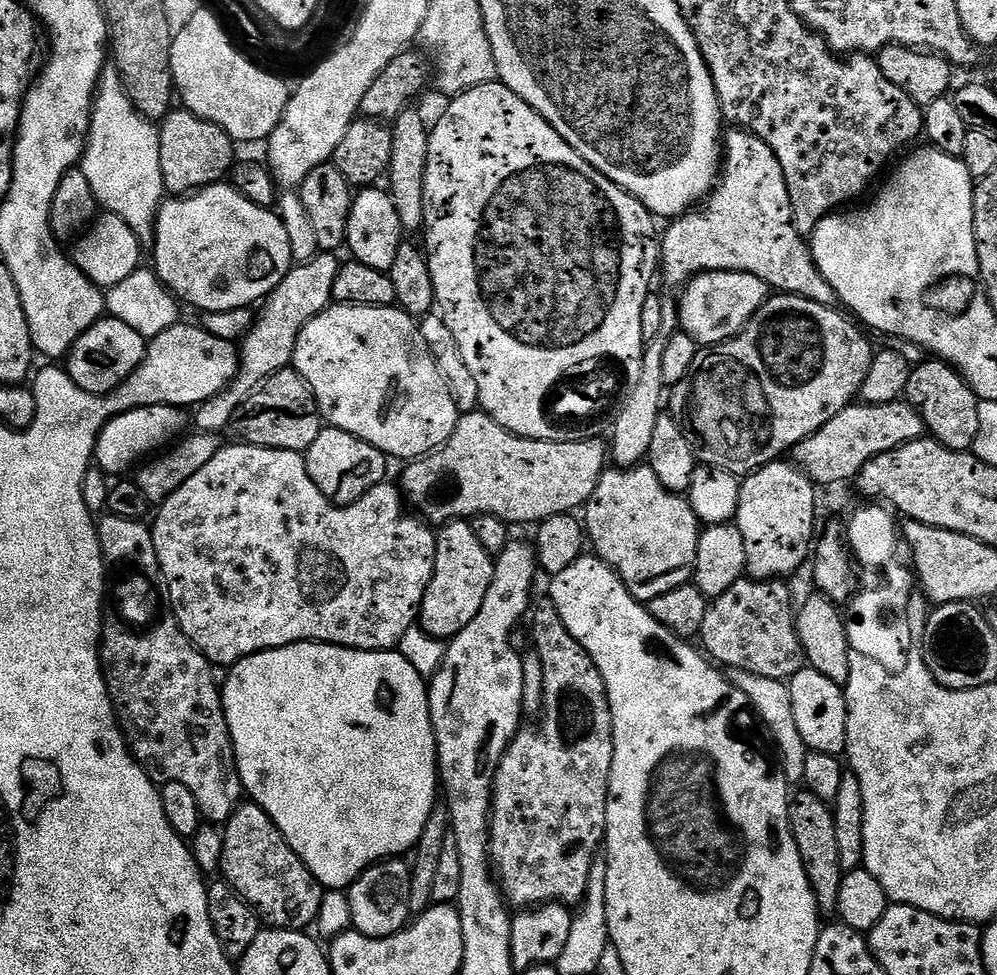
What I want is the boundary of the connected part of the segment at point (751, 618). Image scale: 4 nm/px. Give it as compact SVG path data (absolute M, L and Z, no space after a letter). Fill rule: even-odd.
M742 578L734 582L721 596L715 597L708 605L708 613L700 627L699 643L703 651L717 665L728 665L729 669L748 671L750 674L761 675L762 678L787 681L799 668L805 667L804 651L796 633L794 623L794 603L788 597L787 583L779 579L757 580Z

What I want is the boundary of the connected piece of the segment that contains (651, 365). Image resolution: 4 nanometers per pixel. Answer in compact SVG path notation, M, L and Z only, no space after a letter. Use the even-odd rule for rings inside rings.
M675 299L664 300L662 306L662 330L660 335L647 341L642 357L642 371L638 379L631 385L626 399L619 405L615 413L616 421L612 424L612 448L610 444L610 460L613 465L621 467L636 466L648 455L650 434L662 413L660 403L664 400L666 381L662 374L662 350L666 350L668 337L678 328L678 304Z

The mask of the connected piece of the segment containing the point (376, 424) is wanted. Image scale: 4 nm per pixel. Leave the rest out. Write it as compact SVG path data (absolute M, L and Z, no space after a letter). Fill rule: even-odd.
M336 302L316 313L311 320L304 323L304 328L296 338L296 349L292 355L292 364L296 372L310 386L310 390L316 399L316 407L323 419L329 425L338 430L346 430L374 446L385 457L397 456L400 462L410 462L417 456L423 456L432 451L433 448L442 444L451 435L458 419L458 409L426 342L420 333L420 325L413 317L409 316L399 306L386 304L350 304L347 302Z

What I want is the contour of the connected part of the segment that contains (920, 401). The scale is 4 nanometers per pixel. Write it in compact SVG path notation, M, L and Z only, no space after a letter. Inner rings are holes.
M928 358L925 364L920 364L917 368L915 365L909 371L904 396L922 418L931 439L955 452L971 449L978 430L978 397L952 365L945 364L939 358Z

